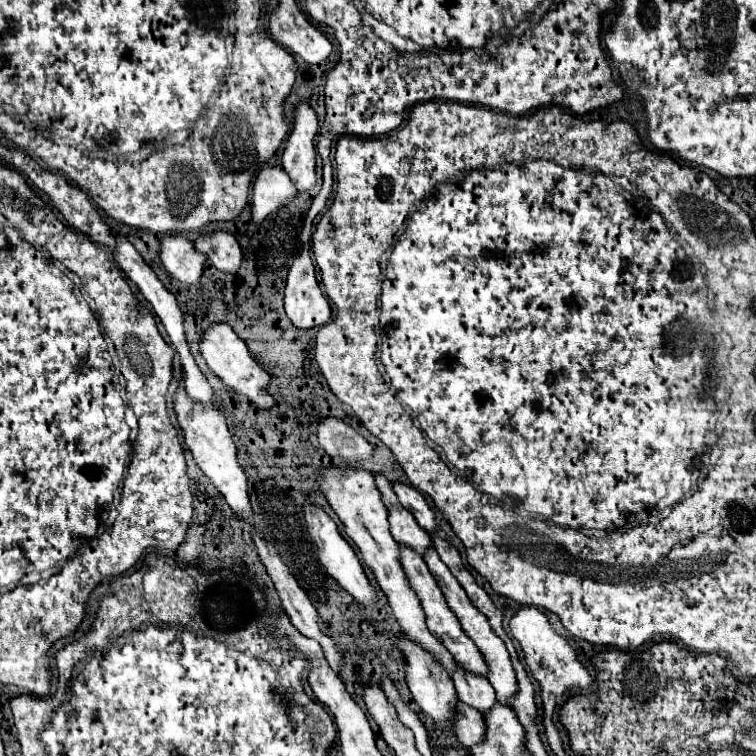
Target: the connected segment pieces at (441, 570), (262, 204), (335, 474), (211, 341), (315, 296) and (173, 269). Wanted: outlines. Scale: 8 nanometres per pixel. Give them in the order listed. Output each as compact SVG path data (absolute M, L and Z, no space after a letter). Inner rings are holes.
M429 549L423 559L425 559L425 563L429 565L433 577L437 579L437 583L439 583L439 587L441 587L441 591L443 591L443 595L445 595L449 607L451 607L451 611L457 615L457 619L459 619L463 631L467 633L467 637L473 639L473 643L475 643L475 645L479 647L479 651L483 653L483 657L485 657L485 661L487 661L487 665L489 665L489 671L491 671L491 673L489 673L489 683L493 685L493 689L495 689L495 693L497 693L497 701L503 703L503 705L509 705L511 697L517 693L517 677L515 677L515 671L513 671L513 665L511 665L511 657L509 657L509 653L507 653L507 647L505 647L503 641L495 635L495 631L491 629L487 617L483 617L483 615L479 613L479 609L475 609L475 607L471 605L467 593L463 591L463 587L459 585L459 581L451 575L451 571L447 569L447 565L439 559L439 555L435 553L435 549Z
M265 167L253 185L253 221L259 225L269 215L285 209L297 195L291 179L281 167Z
M349 467L325 469L325 471L321 471L321 475L323 475L323 479L319 481L321 491L325 493L333 511L343 521L345 533L359 547L363 561L375 573L375 579L377 579L379 587L383 589L383 593L387 595L389 605L391 605L393 615L397 617L399 625L403 627L407 637L411 637L411 641L415 641L419 647L429 651L435 657L435 661L445 669L445 673L449 673L449 677L453 677L455 669L459 669L457 661L437 641L437 637L427 629L427 625L423 621L423 607L419 607L419 597L415 597L415 593L407 581L407 575L403 573L403 565L399 565L399 543L391 537L391 529L389 529L389 521L387 521L389 511L383 503L383 495L379 493L379 489L375 485L373 475L363 469L349 469Z
M219 323L219 325L213 325L211 329L207 329L207 333L203 335L201 339L201 355L203 359L207 361L209 369L233 391L237 391L239 395L247 397L257 409L261 411L271 411L275 407L275 399L269 395L267 387L271 383L271 377L267 371L263 371L257 361L249 355L247 351L247 345L237 337L237 333L225 325L225 323Z
M295 257L285 285L285 313L297 329L321 327L331 321L329 301L323 297L311 257Z
M183 235L163 237L159 255L161 255L163 267L173 279L185 283L187 287L193 287L201 281L207 257L195 251L193 243L187 241Z

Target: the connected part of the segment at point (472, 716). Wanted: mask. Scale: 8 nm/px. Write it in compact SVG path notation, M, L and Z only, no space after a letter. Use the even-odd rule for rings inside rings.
M459 703L457 719L455 719L455 735L457 735L457 739L467 749L473 749L481 741L485 741L485 733L487 733L487 723L485 723L483 715L479 711L471 709L469 705Z

